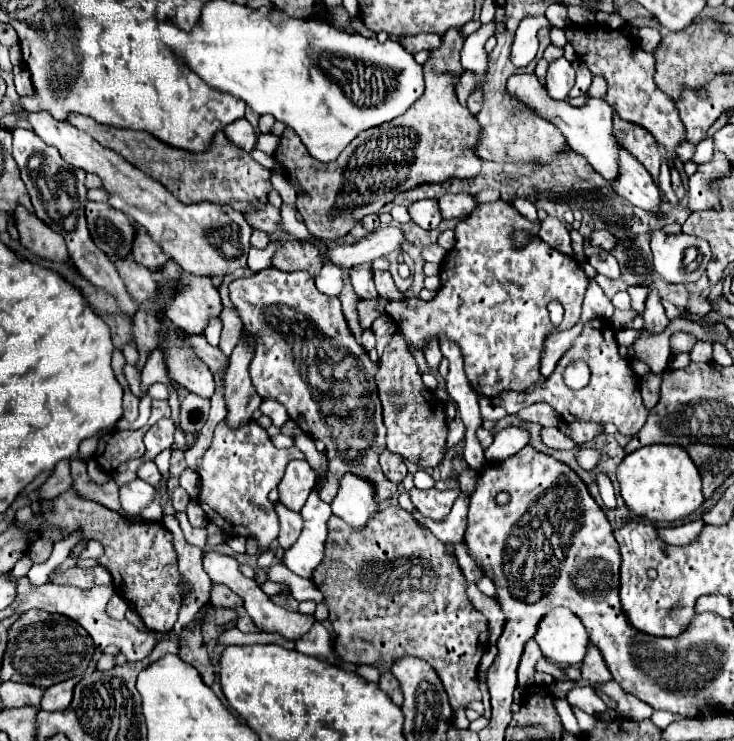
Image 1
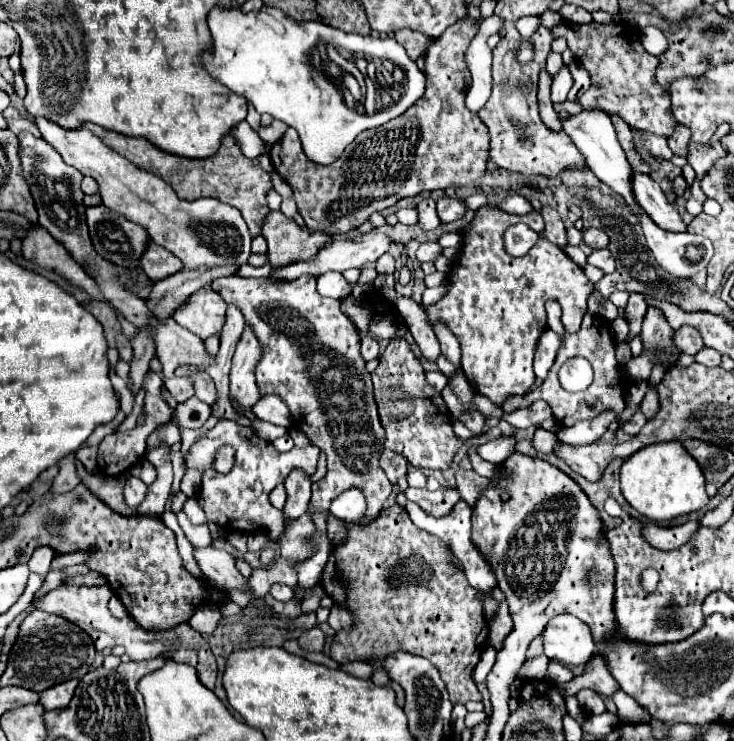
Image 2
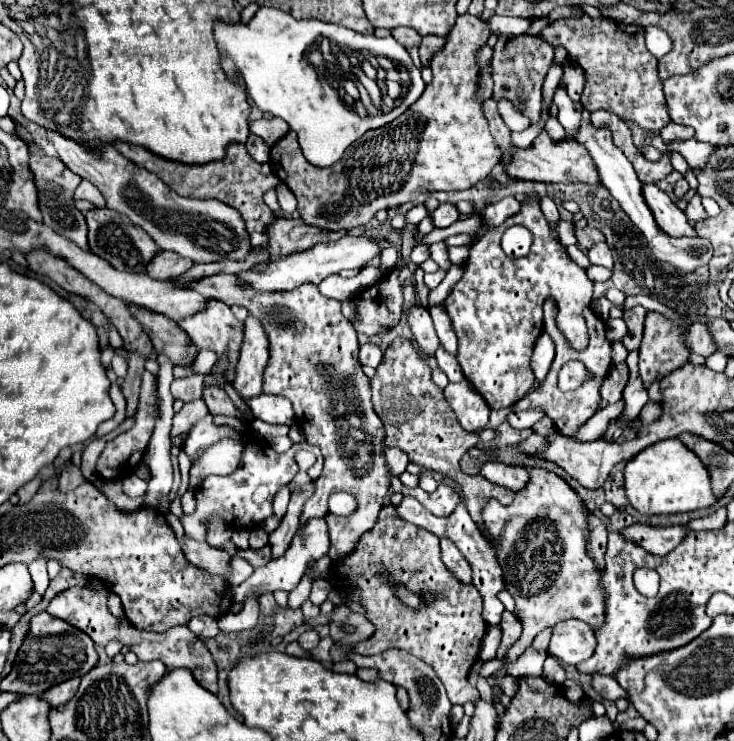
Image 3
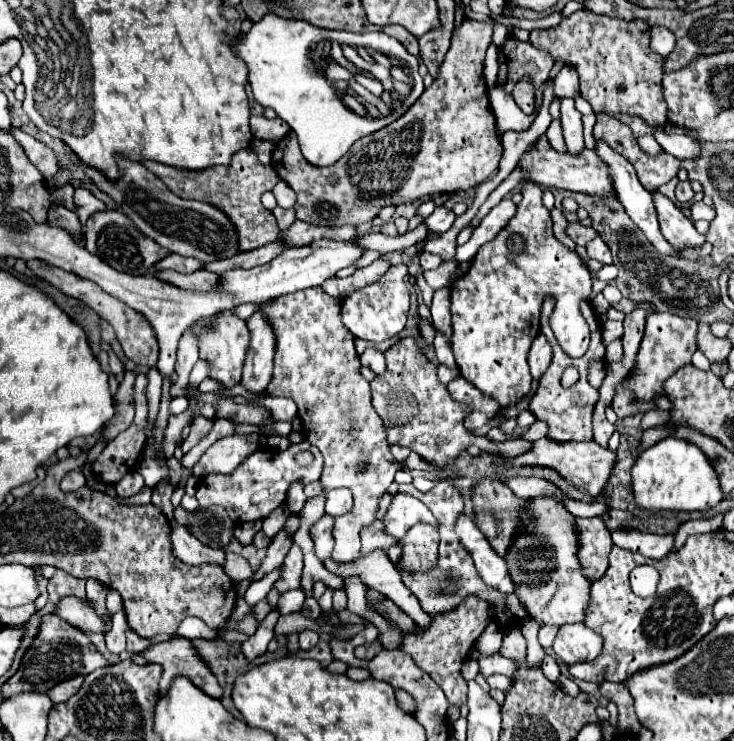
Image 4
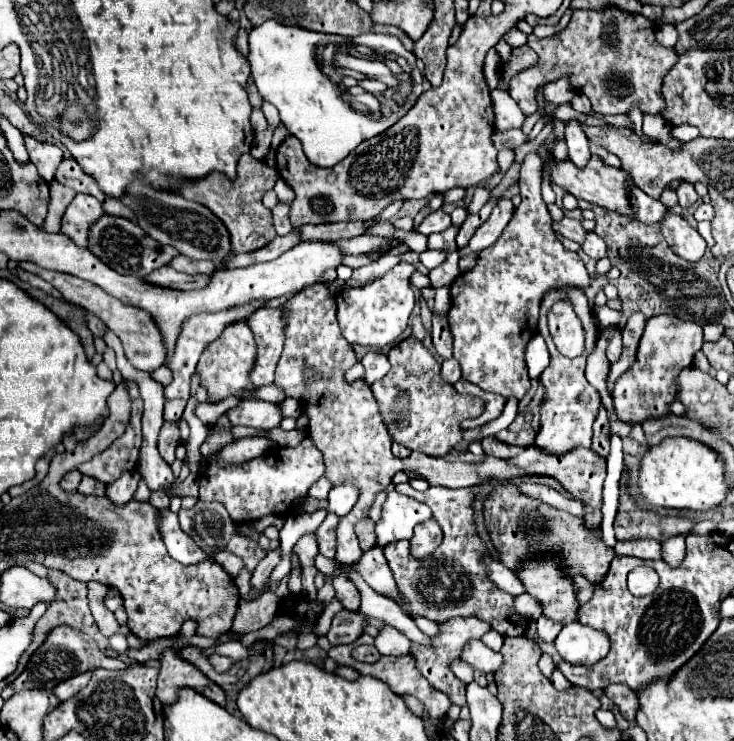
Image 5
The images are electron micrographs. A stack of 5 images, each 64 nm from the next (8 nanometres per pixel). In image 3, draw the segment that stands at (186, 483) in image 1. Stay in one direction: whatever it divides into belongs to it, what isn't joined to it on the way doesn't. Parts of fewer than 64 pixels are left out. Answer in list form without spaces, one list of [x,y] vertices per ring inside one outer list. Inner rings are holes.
[[[220,440],[214,444],[204,456],[190,468],[190,480],[188,480],[188,492],[194,494],[196,488],[202,484],[202,480],[210,474],[228,476],[232,474],[240,464],[242,444],[234,440]]]

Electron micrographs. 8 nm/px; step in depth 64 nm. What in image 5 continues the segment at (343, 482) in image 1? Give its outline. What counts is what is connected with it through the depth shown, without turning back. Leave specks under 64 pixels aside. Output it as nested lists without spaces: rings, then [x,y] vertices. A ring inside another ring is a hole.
[[[340,484],[330,490],[326,512],[336,516],[346,516],[354,504],[356,504],[356,490],[352,488],[352,484]]]

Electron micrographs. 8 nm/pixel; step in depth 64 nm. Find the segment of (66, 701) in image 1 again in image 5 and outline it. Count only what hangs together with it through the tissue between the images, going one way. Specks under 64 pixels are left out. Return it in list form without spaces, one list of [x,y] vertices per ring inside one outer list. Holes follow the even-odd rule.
[[[90,672],[72,676],[72,678],[64,680],[64,684],[60,682],[60,684],[54,688],[54,696],[56,696],[58,700],[68,700],[68,698],[72,698],[76,692],[80,692],[80,688],[84,688],[84,684],[88,684],[88,680],[90,680]]]

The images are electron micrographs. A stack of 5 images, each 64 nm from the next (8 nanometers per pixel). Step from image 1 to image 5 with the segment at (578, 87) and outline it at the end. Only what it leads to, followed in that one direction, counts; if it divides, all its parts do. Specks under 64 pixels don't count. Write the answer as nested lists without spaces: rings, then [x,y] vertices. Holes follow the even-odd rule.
[[[562,78],[562,80],[550,82],[544,88],[544,98],[550,104],[566,104],[566,102],[570,102],[574,98],[574,88],[572,88],[568,78]]]

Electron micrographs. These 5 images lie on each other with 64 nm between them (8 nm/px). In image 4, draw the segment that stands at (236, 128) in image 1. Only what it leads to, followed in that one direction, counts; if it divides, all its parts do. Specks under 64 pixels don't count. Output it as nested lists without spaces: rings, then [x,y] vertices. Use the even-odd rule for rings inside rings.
[[[254,138],[252,150],[254,150],[254,154],[258,156],[258,160],[260,160],[262,164],[270,164],[270,154],[272,154],[272,150],[274,150],[274,144],[270,144],[270,142],[266,142],[266,140]]]

